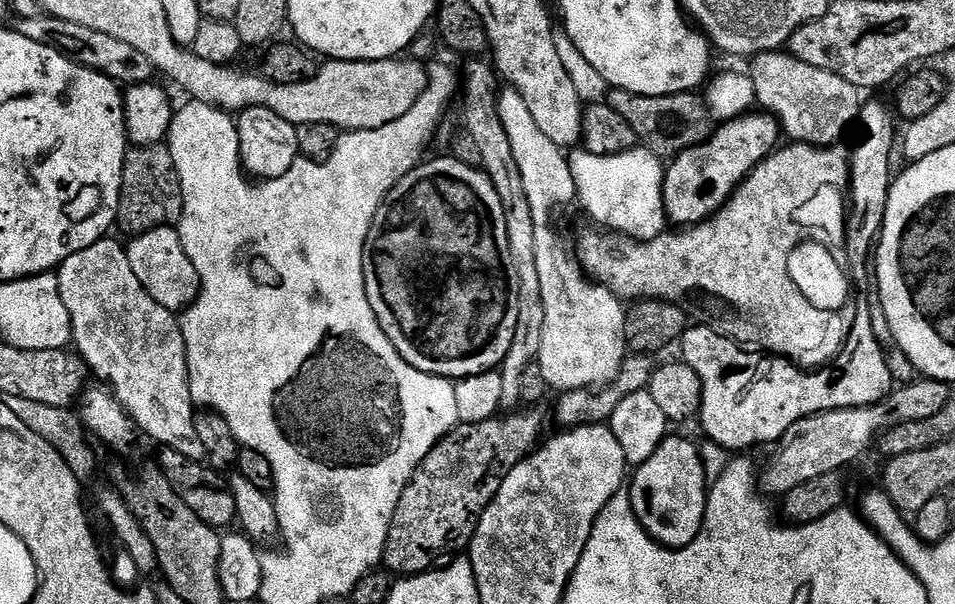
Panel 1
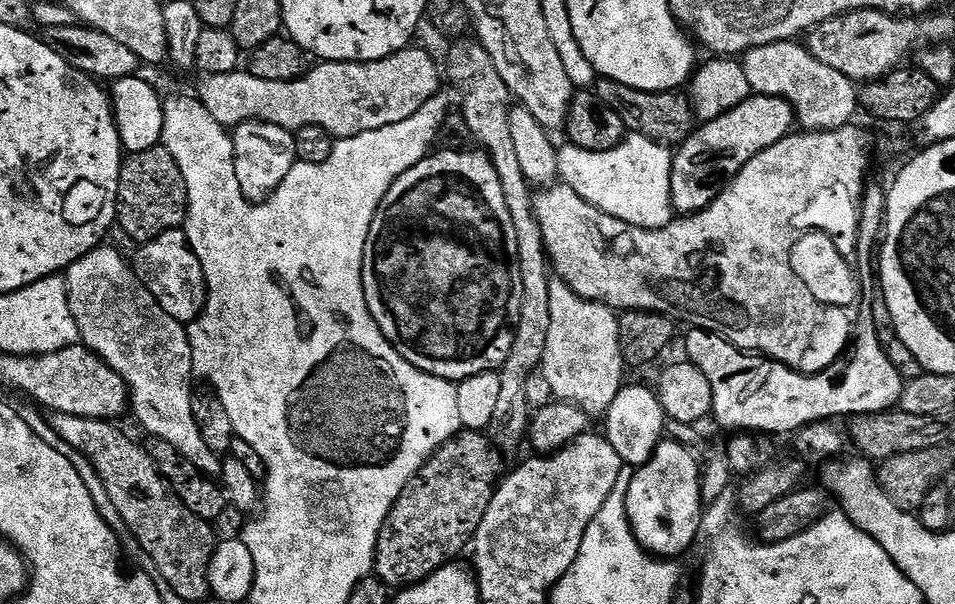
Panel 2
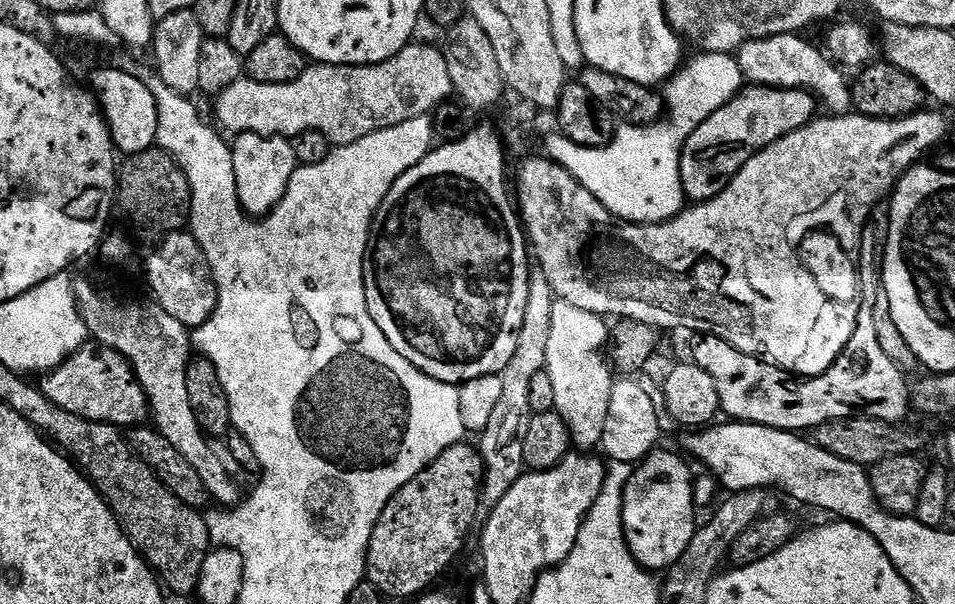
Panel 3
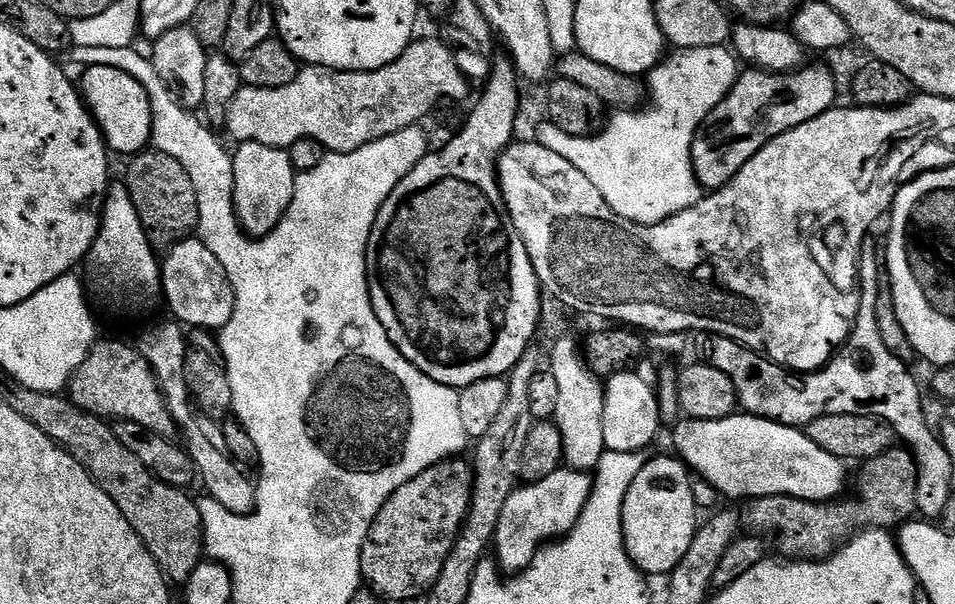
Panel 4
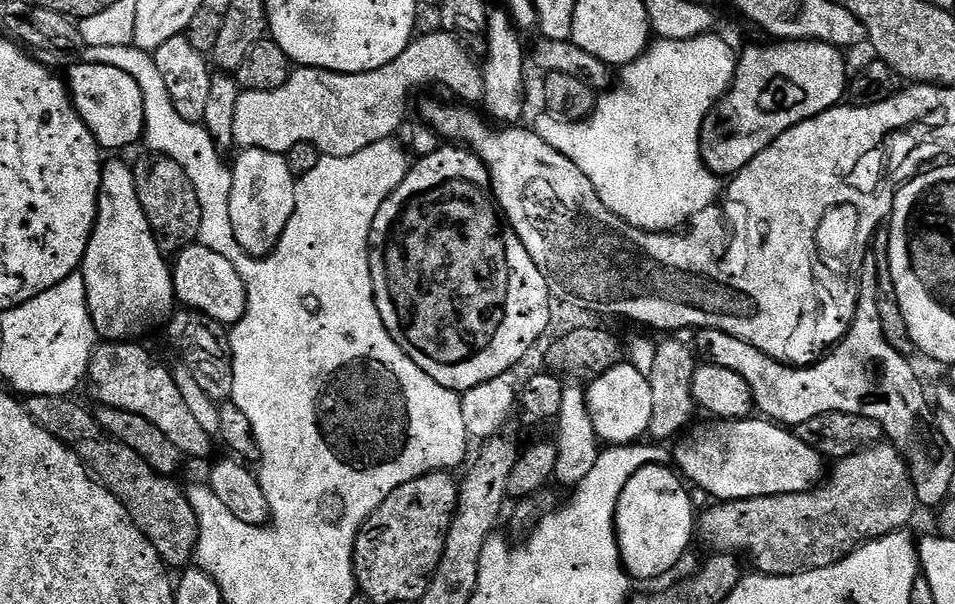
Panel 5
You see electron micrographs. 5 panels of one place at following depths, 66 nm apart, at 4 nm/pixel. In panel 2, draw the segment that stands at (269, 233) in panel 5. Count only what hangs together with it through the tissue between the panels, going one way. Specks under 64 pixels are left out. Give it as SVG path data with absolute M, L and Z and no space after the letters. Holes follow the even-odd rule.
M247 120L245 124L236 125L231 138L234 146L234 174L242 194L253 202L267 200L298 163L293 133L282 126L266 124L263 120Z

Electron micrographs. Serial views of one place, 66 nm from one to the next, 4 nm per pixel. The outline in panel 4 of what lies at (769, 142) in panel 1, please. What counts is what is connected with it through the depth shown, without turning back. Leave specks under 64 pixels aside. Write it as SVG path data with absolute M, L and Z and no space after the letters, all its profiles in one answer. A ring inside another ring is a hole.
M801 66L795 71L769 72L759 67L749 67L749 72L741 71L736 77L736 85L728 91L726 98L718 102L718 106L704 120L704 125L696 132L696 140L692 144L692 165L701 189L715 190L724 188L758 154L771 140L786 134L791 128L802 126L814 118L818 118L837 103L836 80L824 68L808 68Z

